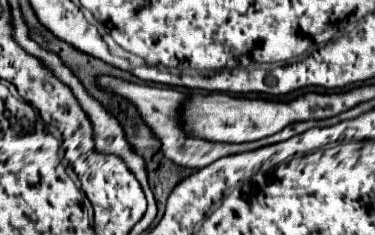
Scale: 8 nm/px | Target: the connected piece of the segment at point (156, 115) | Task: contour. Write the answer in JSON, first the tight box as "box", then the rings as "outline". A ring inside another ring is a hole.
{"box":[96,75,314,169],"outline":[[[98,75],[96,77],[96,85],[106,91],[106,93],[112,93],[112,95],[118,95],[122,99],[126,99],[130,105],[136,107],[138,115],[142,117],[142,121],[152,129],[154,137],[160,141],[162,145],[162,153],[174,161],[176,165],[180,167],[190,167],[190,169],[202,169],[210,163],[214,163],[216,159],[220,157],[226,157],[226,155],[234,155],[234,153],[244,153],[244,151],[254,151],[258,147],[264,147],[264,145],[274,145],[274,143],[280,143],[280,141],[286,141],[294,135],[300,135],[308,129],[314,127],[314,121],[308,121],[308,123],[294,123],[286,129],[282,129],[280,133],[268,137],[268,139],[262,139],[262,141],[256,141],[256,143],[240,143],[240,145],[228,145],[228,143],[204,143],[202,139],[188,139],[184,135],[184,131],[180,131],[180,123],[176,123],[176,107],[180,107],[180,103],[186,99],[184,93],[172,89],[172,87],[152,87],[152,85],[138,85],[138,83],[130,83],[130,81],[124,81],[124,79],[116,79],[116,77],[108,77],[108,75]]]}

